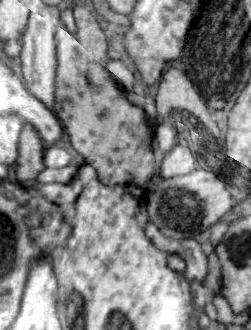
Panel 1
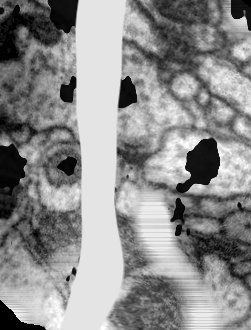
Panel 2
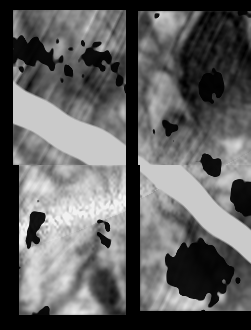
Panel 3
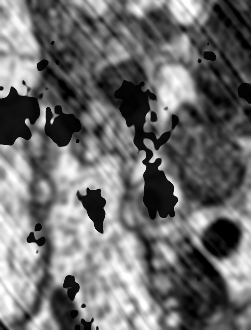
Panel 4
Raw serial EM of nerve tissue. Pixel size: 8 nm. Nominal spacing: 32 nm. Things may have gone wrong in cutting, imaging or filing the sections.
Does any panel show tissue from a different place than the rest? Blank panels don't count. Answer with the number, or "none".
none

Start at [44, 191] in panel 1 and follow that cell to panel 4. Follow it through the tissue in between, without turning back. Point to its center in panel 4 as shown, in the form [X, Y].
[43, 193]

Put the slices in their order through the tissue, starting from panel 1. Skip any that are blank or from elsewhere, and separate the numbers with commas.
1, 2, 3, 4

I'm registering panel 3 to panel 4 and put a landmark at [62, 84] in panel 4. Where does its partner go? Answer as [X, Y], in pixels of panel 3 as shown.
[45, 91]

